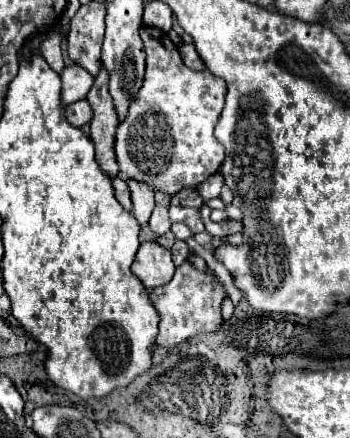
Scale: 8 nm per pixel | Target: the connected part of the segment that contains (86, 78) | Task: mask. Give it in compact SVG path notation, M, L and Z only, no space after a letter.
M80 65L64 67L62 73L60 73L60 79L62 79L60 95L62 95L64 105L70 105L70 103L74 103L78 99L86 99L88 91L90 91L90 87L94 83L92 75L86 69L82 69Z

